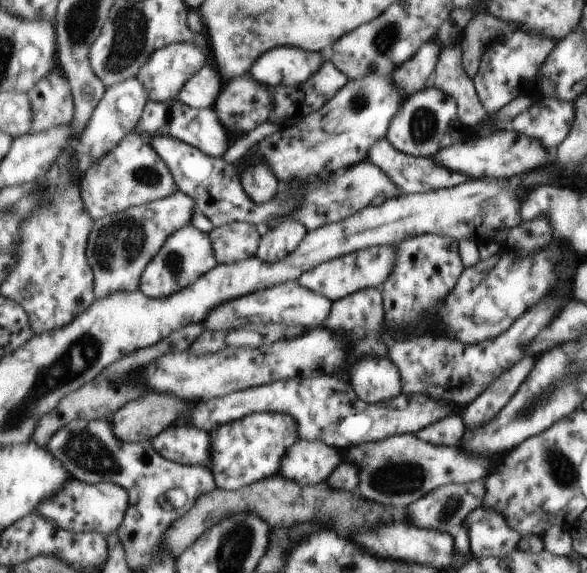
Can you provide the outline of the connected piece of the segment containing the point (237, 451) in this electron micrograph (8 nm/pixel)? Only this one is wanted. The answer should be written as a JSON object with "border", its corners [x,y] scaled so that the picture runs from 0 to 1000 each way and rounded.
{"border":[[[431,721],[417,731],[404,731],[397,738],[383,738],[383,745],[370,745],[359,752],[363,784],[359,784],[356,815],[368,852],[390,857],[407,853],[414,846],[428,846],[475,822],[475,801],[489,791],[492,777],[506,766],[503,738],[492,724],[479,721]]]}

